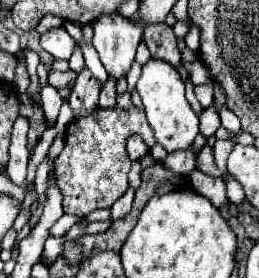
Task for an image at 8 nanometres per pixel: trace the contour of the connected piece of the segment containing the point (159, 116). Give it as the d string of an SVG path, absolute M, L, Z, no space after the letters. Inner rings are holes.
M150 57L142 65L142 75L138 79L136 89L142 97L146 119L154 129L156 141L160 145L164 145L166 151L176 151L176 149L190 147L194 143L194 137L198 135L198 117L192 111L190 103L186 101L184 81L182 81L180 73L170 63L166 63L164 59Z

